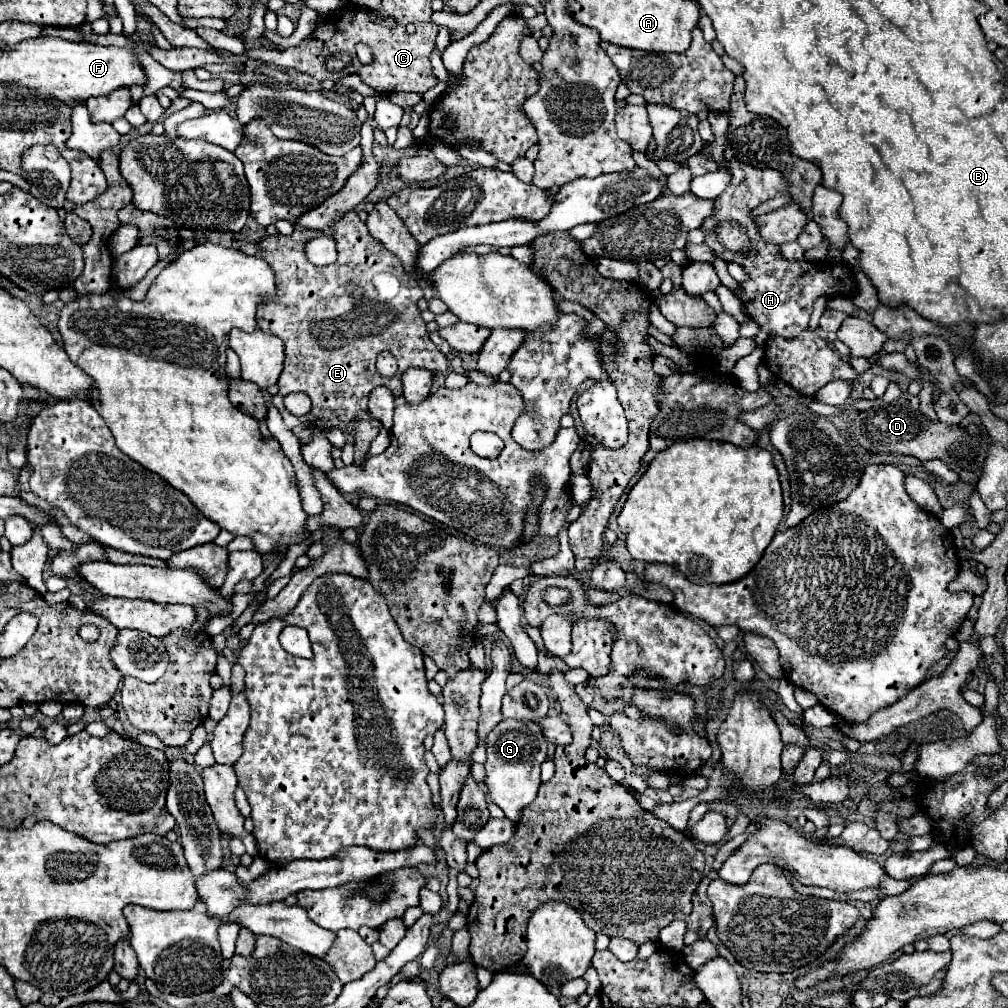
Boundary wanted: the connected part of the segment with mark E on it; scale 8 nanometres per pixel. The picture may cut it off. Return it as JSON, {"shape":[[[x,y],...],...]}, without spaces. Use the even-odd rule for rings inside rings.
{"shape":[[[346,212],[334,226],[328,226],[326,230],[316,230],[296,224],[290,236],[280,236],[280,234],[264,236],[262,240],[256,240],[256,246],[260,248],[256,256],[266,260],[276,274],[276,296],[258,306],[256,322],[260,330],[280,336],[286,344],[286,360],[284,360],[284,370],[278,378],[278,388],[280,388],[278,392],[280,396],[288,392],[308,394],[312,400],[312,412],[302,418],[296,418],[290,412],[286,412],[282,398],[274,396],[272,404],[280,410],[290,430],[298,424],[310,424],[320,430],[340,428],[342,432],[346,432],[346,426],[354,424],[354,462],[356,466],[362,466],[368,456],[368,448],[372,440],[380,432],[380,420],[376,420],[368,410],[368,394],[376,386],[386,386],[394,394],[394,398],[402,396],[400,376],[410,366],[426,368],[438,374],[448,372],[448,360],[428,338],[426,322],[422,320],[420,310],[416,306],[416,302],[424,296],[424,292],[418,286],[416,276],[406,272],[402,262],[390,250],[386,250],[376,238],[368,234],[366,224],[358,218],[356,212]],[[316,236],[332,236],[336,240],[338,260],[334,264],[320,268],[308,262],[304,244]],[[384,350],[388,350],[398,360],[398,372],[392,378],[382,376],[374,366],[376,356]]]}

